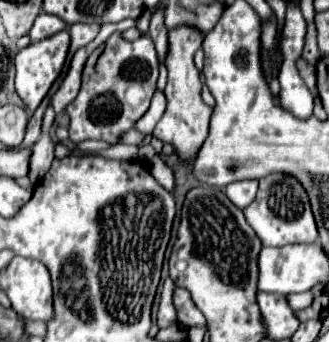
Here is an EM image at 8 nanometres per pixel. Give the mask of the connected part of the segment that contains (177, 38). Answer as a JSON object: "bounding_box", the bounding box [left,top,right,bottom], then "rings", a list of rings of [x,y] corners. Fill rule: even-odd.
{"bounding_box":[152,28,212,160],"rings":[[[176,28],[176,30],[170,30],[168,40],[170,40],[170,50],[168,50],[168,58],[166,58],[168,84],[164,90],[168,106],[166,106],[164,116],[156,124],[152,136],[162,140],[164,144],[172,144],[180,160],[190,160],[198,154],[200,146],[204,144],[204,140],[208,136],[208,122],[210,122],[210,114],[212,114],[212,108],[206,106],[200,98],[202,80],[200,80],[198,68],[194,66],[194,52],[200,48],[204,36],[194,28]]]}

